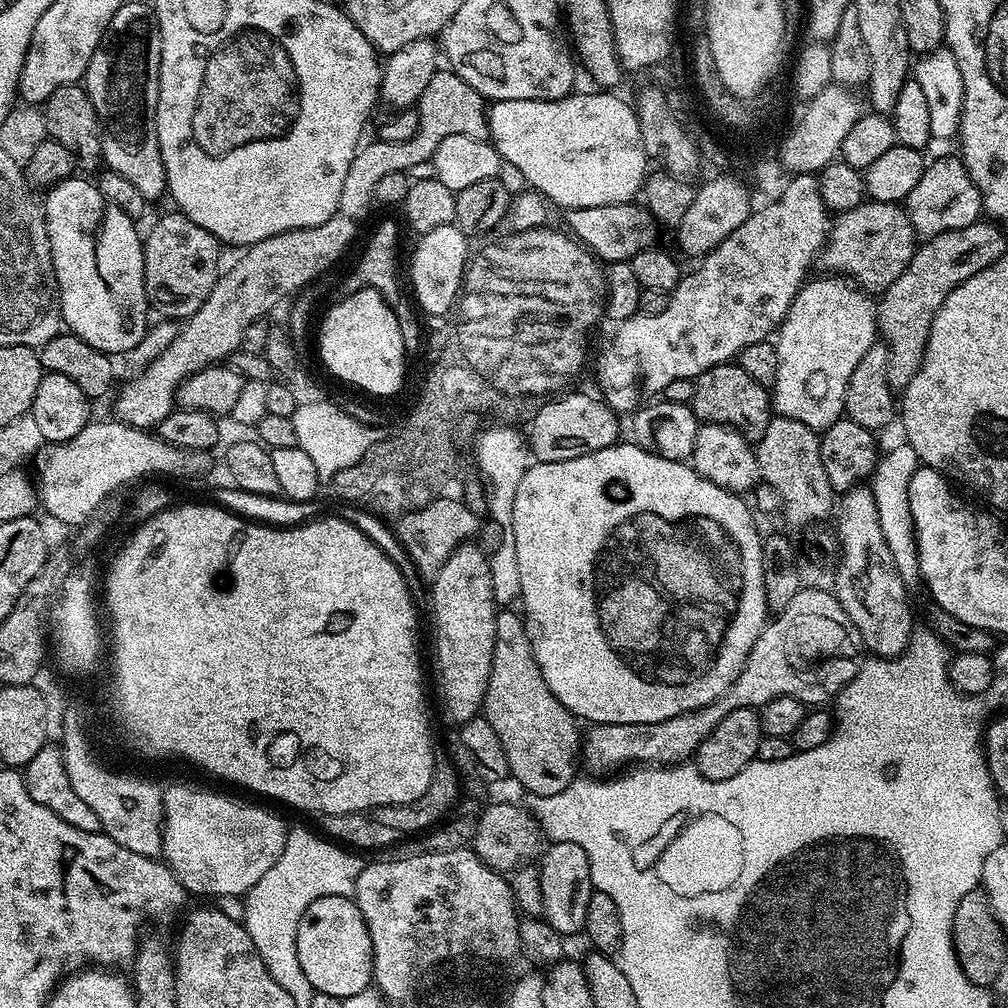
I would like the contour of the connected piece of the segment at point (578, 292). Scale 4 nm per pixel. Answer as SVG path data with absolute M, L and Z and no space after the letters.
M553 227L531 228L528 231L515 232L512 235L499 237L484 247L478 255L471 257L468 267L465 269L464 283L460 297L464 299L463 306L463 344L466 353L472 355L474 366L480 367L480 371L492 377L500 388L510 392L538 392L554 388L558 384L569 387L576 375L584 368L584 359L588 356L588 335L591 334L598 320L603 319L607 303L607 279L605 271L597 257L578 240L568 235L565 231L558 232Z

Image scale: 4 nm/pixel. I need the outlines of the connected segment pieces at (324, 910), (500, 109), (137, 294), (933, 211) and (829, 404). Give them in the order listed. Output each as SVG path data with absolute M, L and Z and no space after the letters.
M323 896L310 902L300 919L296 945L302 974L310 978L310 986L317 992L343 998L362 994L373 983L372 943L355 899Z
M577 91L561 100L498 100L488 109L488 135L500 151L501 161L518 166L535 191L546 194L546 198L564 210L635 201L650 172L635 107L616 96L620 94L615 91L591 91Z
M69 178L67 180L56 181L55 184L47 189L46 195L48 197L42 200L44 221L46 222L48 242L50 244L50 258L54 264L56 290L60 297L60 318L63 327L71 335L82 338L82 342L90 342L90 346L94 346L94 350L109 354L132 350L134 346L138 346L138 342L142 341L143 336L148 334L150 327L150 319L148 320L150 301L148 299L148 291L144 285L144 245L142 243L142 232L136 229L138 227L137 221L132 220L126 214L122 214L122 210L118 210L118 206L110 206L110 202L106 202L106 198L102 198L102 194L96 189L96 185L91 179L76 179Z
M959 155L940 156L924 169L922 178L918 178L918 186L910 190L906 201L906 211L914 226L917 237L937 236L950 230L958 230L962 226L977 223L982 216L980 191L970 178L964 161Z
M824 274L821 280L812 278L805 283L800 293L794 298L794 302L790 306L786 318L780 324L778 335L774 340L776 353L778 354L778 378L774 382L772 389L770 389L770 399L775 415L794 418L796 422L802 422L806 426L813 428L817 434L823 433L825 428L829 428L830 425L838 422L845 415L844 399L846 398L846 386L850 382L850 374L854 374L854 366L858 366L858 362L862 362L862 354L866 354L866 350L870 350L870 346L877 343L878 340L876 306L877 301L865 289L861 288L859 284L853 282L851 279L839 274Z

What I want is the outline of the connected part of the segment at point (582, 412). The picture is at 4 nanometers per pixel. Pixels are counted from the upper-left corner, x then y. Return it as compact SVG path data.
M572 390L565 395L557 395L548 406L534 412L530 420L530 424L532 421L532 429L529 432L527 430L526 440L530 445L531 455L539 463L562 462L563 460L578 458L598 450L606 450L610 445L617 443L621 439L620 420L621 417L618 413L613 408L609 408L603 399L596 397L595 400L594 397L587 396L584 392L573 392Z

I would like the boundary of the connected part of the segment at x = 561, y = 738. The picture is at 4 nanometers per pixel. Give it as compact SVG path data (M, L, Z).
M500 610L496 614L494 658L482 714L488 718L490 726L494 726L494 734L498 734L502 750L506 750L511 779L516 779L525 788L525 793L534 796L558 794L558 790L566 790L566 786L577 779L576 764L578 768L578 761L582 756L582 728L580 732L581 725L577 717L566 710L566 706L562 706L562 702L554 698L552 688L546 686L546 678L542 678L542 670L534 658L523 615L519 611L512 611L514 610Z

